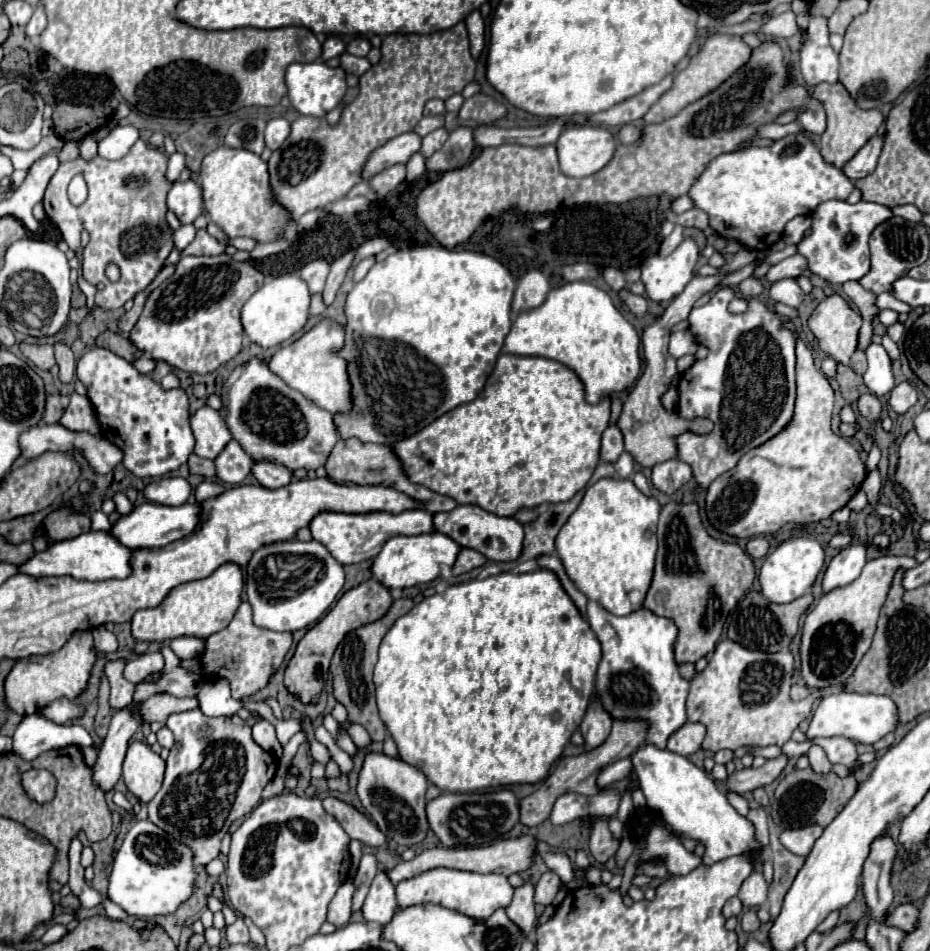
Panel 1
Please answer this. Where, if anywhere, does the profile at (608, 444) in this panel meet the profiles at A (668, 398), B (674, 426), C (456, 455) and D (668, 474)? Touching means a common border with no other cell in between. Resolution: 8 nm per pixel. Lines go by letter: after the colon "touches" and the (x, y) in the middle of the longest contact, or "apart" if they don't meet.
A: apart
B: touches (623, 436)
C: touches (600, 443)
D: apart

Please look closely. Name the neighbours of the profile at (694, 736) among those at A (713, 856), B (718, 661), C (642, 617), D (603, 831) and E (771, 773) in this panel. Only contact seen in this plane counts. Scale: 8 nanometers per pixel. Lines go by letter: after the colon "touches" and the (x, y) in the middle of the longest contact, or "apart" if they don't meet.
A: touches (677, 753)
B: touches (705, 729)
C: touches (673, 733)
D: apart
E: apart

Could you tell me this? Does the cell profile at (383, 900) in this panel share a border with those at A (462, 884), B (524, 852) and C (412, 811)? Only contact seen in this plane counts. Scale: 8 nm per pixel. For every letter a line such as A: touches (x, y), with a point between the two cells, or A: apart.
A: touches (395, 897)
B: touches (389, 879)
C: apart

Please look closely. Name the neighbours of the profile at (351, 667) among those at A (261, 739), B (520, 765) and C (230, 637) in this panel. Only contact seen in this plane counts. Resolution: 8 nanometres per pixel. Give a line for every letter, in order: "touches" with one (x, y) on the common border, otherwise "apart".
A: apart
B: touches (374, 667)
C: apart

